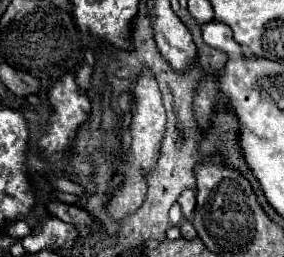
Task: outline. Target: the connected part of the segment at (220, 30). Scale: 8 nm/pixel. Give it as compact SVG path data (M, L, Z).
M208 21L206 25L200 27L202 29L202 37L210 47L216 47L228 55L240 55L240 45L232 39L232 31L226 23L220 21Z

